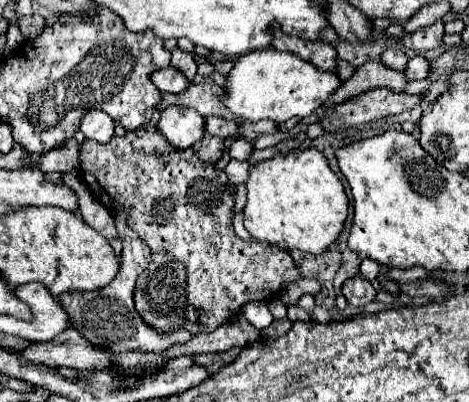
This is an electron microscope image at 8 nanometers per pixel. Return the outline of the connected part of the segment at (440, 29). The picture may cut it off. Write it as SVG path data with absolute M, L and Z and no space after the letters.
M436 20L430 26L424 26L412 34L406 34L402 38L402 44L414 52L426 52L442 46L442 36L444 36L444 22Z

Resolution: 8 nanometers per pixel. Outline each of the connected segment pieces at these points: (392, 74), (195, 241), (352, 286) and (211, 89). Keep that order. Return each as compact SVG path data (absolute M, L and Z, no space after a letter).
M364 62L362 66L356 68L354 76L348 82L344 82L334 94L340 104L340 102L344 102L352 96L358 96L366 90L372 90L372 88L390 88L394 92L402 92L404 86L406 86L404 72L388 70L380 62Z
M140 128L134 132L126 132L126 136L114 136L114 150L104 150L98 142L86 140L80 148L80 170L90 190L94 192L94 180L100 186L98 196L100 202L112 212L126 212L126 222L132 230L152 248L152 250L168 250L178 260L186 264L188 270L188 302L202 310L200 322L204 324L204 332L212 332L224 324L230 316L238 314L246 302L252 300L270 300L280 294L284 284L302 280L302 272L298 270L292 256L280 248L272 248L268 242L258 240L242 240L236 236L232 228L234 218L234 194L236 188L228 180L224 170L216 170L214 162L202 162L196 154L198 146L188 150L176 150L164 142L164 136L154 128Z
M356 276L352 280L348 280L344 286L342 286L342 294L344 298L348 300L348 304L352 306L366 306L370 302L374 302L376 298L376 292L374 292L374 286L364 278L364 276Z
M202 82L202 84L190 84L184 92L180 94L166 94L162 98L160 110L170 106L170 104L182 104L188 108L194 108L200 116L220 116L228 120L240 122L236 116L230 114L230 110L222 104L224 88L216 86L214 82Z

